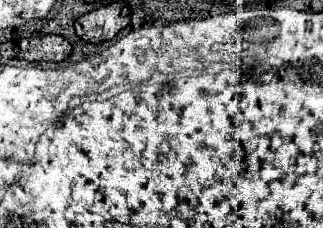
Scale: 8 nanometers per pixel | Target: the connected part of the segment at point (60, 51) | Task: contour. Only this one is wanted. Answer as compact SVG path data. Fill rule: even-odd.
M48 34L40 38L24 38L18 42L18 58L28 62L62 62L70 56L72 44L64 36Z

